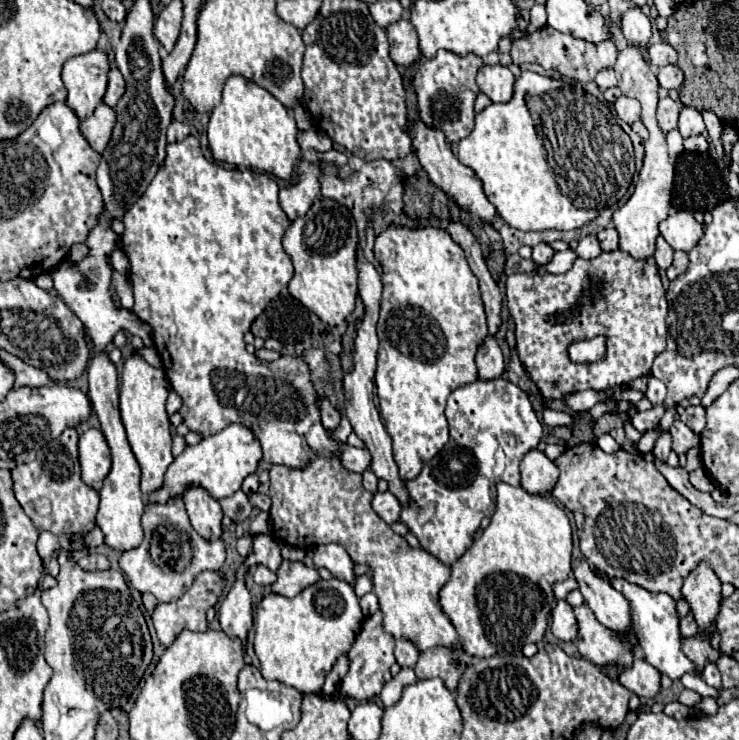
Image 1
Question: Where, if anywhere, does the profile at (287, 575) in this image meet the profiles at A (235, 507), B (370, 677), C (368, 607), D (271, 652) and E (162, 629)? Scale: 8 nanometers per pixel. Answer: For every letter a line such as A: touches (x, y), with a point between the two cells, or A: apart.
A: apart
B: apart
C: apart
D: touches (294, 595)
E: apart

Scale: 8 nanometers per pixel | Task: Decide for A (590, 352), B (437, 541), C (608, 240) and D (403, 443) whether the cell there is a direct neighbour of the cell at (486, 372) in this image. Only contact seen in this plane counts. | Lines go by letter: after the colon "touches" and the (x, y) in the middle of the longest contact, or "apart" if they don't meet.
A: apart
B: touches (489, 379)
C: apart
D: touches (476, 353)

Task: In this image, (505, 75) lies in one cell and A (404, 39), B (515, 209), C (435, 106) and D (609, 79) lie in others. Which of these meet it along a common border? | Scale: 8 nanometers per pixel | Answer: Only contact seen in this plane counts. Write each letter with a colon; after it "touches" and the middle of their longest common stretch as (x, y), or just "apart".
A: apart
B: touches (512, 93)
C: touches (475, 78)
D: apart

